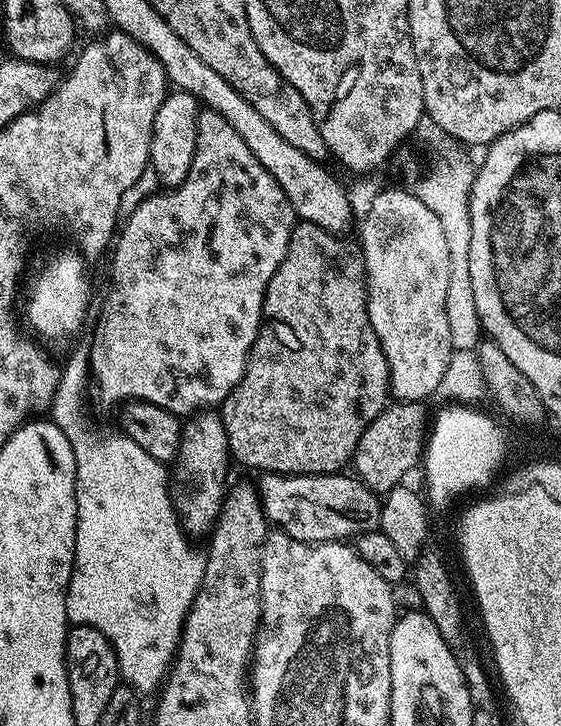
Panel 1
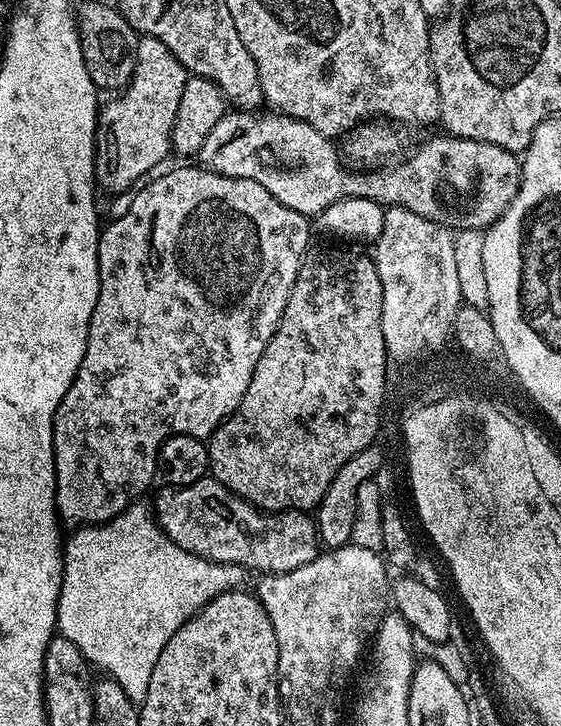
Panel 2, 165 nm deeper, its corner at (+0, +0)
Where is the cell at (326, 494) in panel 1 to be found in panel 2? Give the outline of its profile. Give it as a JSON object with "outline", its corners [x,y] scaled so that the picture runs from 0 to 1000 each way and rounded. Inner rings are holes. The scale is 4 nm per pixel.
{"outline":[[[365,658],[357,665],[330,672],[292,675],[278,689],[278,700],[275,694],[275,715],[299,744],[324,758],[342,760],[362,771],[376,771],[381,777],[417,777],[430,784],[451,782],[453,787],[463,788],[462,791],[515,788],[531,780],[545,780],[545,774],[567,764],[563,719],[554,709],[522,704],[465,708],[462,704],[446,702],[444,696],[433,691],[422,693],[421,705],[405,705],[385,685],[399,682],[399,671],[376,658]]]}

